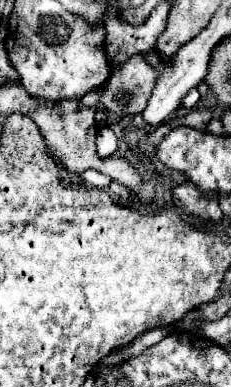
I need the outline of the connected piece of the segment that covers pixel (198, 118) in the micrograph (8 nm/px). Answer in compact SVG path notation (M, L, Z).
M193 110L193 112L187 112L187 114L179 116L179 126L191 126L195 130L205 130L209 120L211 120L209 110Z

